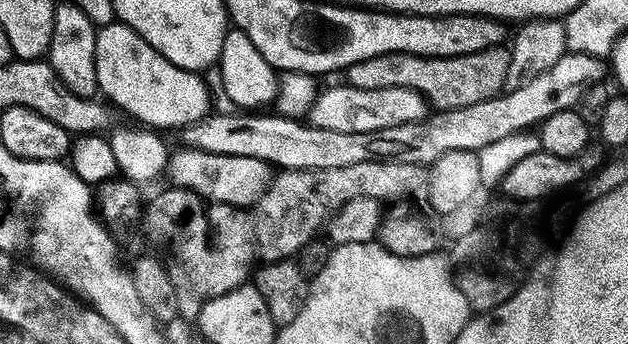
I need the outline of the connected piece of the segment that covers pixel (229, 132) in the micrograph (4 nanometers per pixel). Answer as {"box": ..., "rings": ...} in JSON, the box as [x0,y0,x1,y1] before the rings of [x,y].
{"box":[180,51,607,172],"rings":[[[566,51],[565,56],[555,62],[555,66],[543,70],[543,74],[535,74],[531,82],[523,82],[523,86],[502,91],[500,96],[487,98],[487,102],[475,102],[475,106],[459,106],[459,110],[446,112],[433,110],[421,120],[403,122],[403,126],[387,126],[387,130],[323,130],[311,123],[280,114],[210,114],[180,129],[180,143],[184,147],[207,150],[211,154],[259,158],[272,164],[274,169],[290,172],[339,170],[339,166],[356,166],[358,162],[407,162],[430,166],[449,151],[478,153],[483,146],[499,142],[499,138],[536,129],[541,121],[551,118],[551,114],[559,114],[559,110],[576,109],[581,95],[591,86],[602,83],[605,76],[607,64],[602,57]]]}

